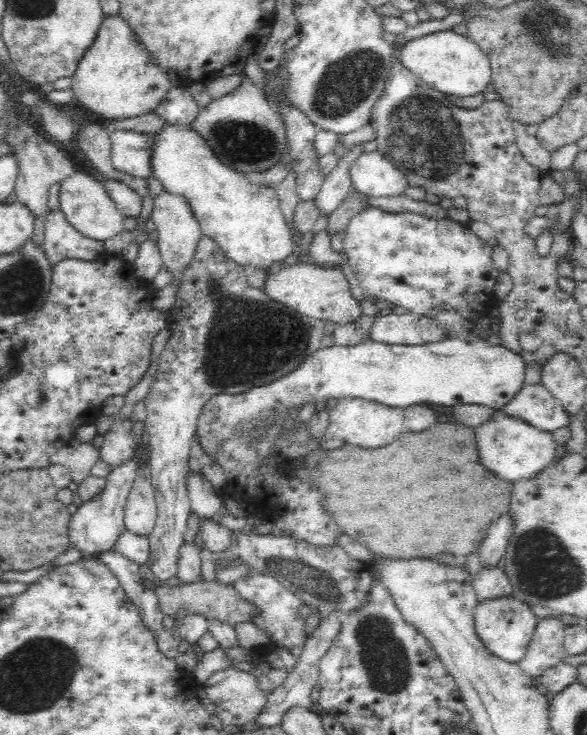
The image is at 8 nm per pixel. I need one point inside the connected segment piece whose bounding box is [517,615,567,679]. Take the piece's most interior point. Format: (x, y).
(546, 649)

